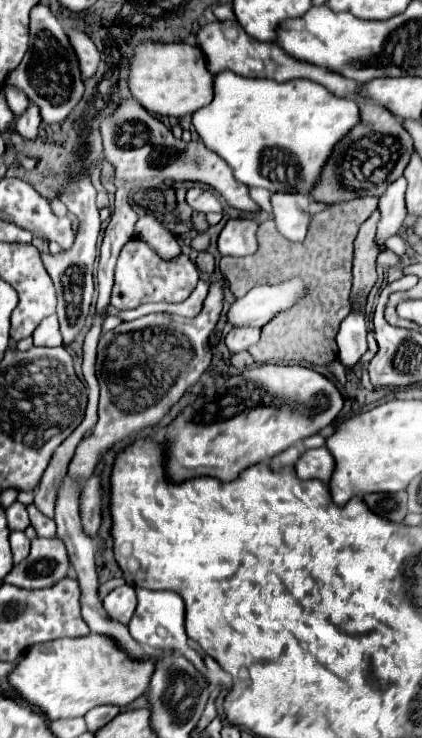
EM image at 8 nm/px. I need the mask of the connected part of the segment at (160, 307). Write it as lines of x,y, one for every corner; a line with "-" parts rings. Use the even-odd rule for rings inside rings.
199,280
199,284
195,286
195,290
191,292
191,296
187,300
183,300
181,304
143,304
135,310
125,310
125,312
117,312
113,306
109,306
109,314
119,314
125,322
133,320
133,318
141,318
149,312
167,312
167,314
175,314
175,316
185,316
185,318
193,318
201,312
203,308
203,300
207,296
209,290
209,282

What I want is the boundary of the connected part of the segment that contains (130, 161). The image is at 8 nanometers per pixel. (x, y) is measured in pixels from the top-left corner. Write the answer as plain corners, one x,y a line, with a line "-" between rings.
121,100
115,112
101,122
101,138
103,138
103,154
115,168
115,186
117,192
129,192
137,188
157,188
163,180
171,178
173,182
203,182
213,186
227,204
237,210
255,212
257,204
251,200
245,184
237,182
233,170
225,160
217,154
207,152
207,148
197,140
185,144
177,140
171,130
159,120
153,118
137,100

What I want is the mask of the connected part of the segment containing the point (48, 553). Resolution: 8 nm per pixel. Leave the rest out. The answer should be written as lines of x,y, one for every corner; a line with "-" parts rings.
35,538
31,542
29,556
11,568
11,572
3,578
19,588
37,590
53,586
57,580
67,576
69,556
65,544
59,538

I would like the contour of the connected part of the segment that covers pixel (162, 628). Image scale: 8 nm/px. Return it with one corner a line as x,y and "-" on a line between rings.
145,588
137,590
137,610
129,622
131,636
149,652
149,654
161,654
161,652
177,652
185,654
185,657
205,676
206,666
203,654
197,644
187,638
185,634
185,604
175,592
153,592

